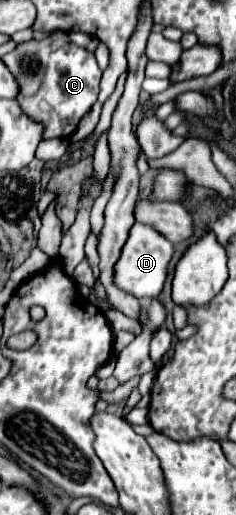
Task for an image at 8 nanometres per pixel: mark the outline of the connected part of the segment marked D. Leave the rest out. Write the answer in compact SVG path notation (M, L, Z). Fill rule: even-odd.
M135 223L131 227L129 239L123 247L121 259L115 265L115 283L117 283L117 287L121 287L123 291L135 295L137 299L157 297L163 291L165 279L167 279L167 269L169 269L169 263L173 259L173 253L175 253L175 247L165 235L155 231L151 225Z

